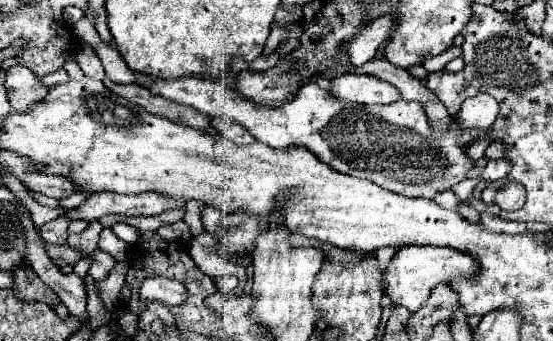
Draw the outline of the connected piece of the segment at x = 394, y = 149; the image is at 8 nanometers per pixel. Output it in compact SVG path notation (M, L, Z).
M87 17L75 23L75 35L93 47L101 59L105 75L113 83L141 83L145 89L153 89L155 95L189 105L205 115L229 117L243 125L257 141L275 149L307 147L331 169L369 179L375 185L403 197L435 199L437 193L451 191L453 185L467 179L467 171L475 167L475 161L467 155L467 147L459 143L459 135L471 129L491 129L499 115L499 103L491 95L479 93L463 101L461 111L451 117L451 127L441 133L429 125L429 117L419 101L399 99L389 105L349 103L335 99L315 81L305 83L289 103L273 109L249 103L221 79L211 81L203 77L177 77L153 81L147 75L135 73L125 65L119 51L101 41Z

